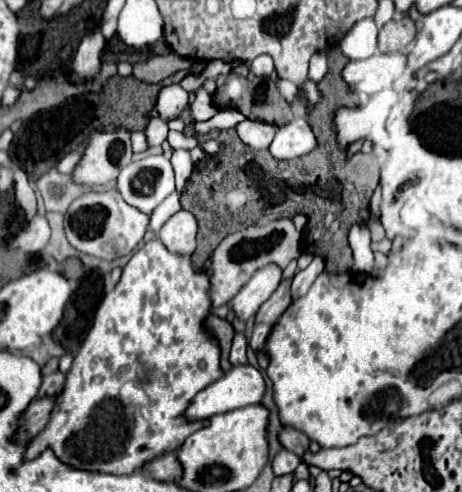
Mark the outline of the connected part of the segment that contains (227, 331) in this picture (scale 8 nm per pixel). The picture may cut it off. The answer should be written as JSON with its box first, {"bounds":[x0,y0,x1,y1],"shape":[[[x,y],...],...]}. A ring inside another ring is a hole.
{"bounds":[207,315,235,371],"shape":[[[211,315],[207,319],[207,327],[217,337],[217,341],[221,345],[221,367],[225,371],[229,371],[233,367],[229,363],[229,351],[231,351],[231,343],[233,343],[233,337],[235,337],[235,329],[227,319],[221,319],[221,317],[215,317],[215,315]]]}

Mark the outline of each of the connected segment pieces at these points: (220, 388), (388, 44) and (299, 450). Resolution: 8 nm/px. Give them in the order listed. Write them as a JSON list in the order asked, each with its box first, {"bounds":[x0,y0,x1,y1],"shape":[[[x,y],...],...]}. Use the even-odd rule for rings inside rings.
[{"bounds":[187,365,265,419],"shape":[[[237,365],[195,395],[187,409],[187,417],[203,419],[261,403],[265,389],[265,379],[259,369],[253,365]]]},{"bounds":[379,15,415,53],"shape":[[[401,15],[401,19],[391,19],[379,31],[379,49],[383,53],[403,51],[415,39],[415,35],[415,23],[407,15]]]},{"bounds":[279,427,309,457],"shape":[[[285,427],[285,429],[281,431],[279,439],[281,439],[283,447],[285,447],[287,451],[293,451],[297,457],[303,457],[303,455],[307,453],[307,449],[309,449],[309,437],[307,437],[305,433],[293,429],[293,427]]]}]

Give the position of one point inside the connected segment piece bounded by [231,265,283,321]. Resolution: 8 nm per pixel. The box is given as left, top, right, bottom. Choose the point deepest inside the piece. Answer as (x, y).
(260, 287)

